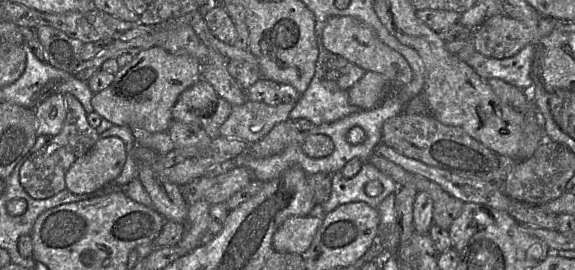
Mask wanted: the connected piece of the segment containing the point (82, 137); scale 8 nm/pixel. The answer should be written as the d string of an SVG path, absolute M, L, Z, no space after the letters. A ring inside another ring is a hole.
M63 93L66 105L66 118L61 131L49 138L47 144L33 154L26 154L20 168L20 182L33 199L46 199L66 189L65 176L70 166L99 139L87 121L87 113L81 103L70 93Z

